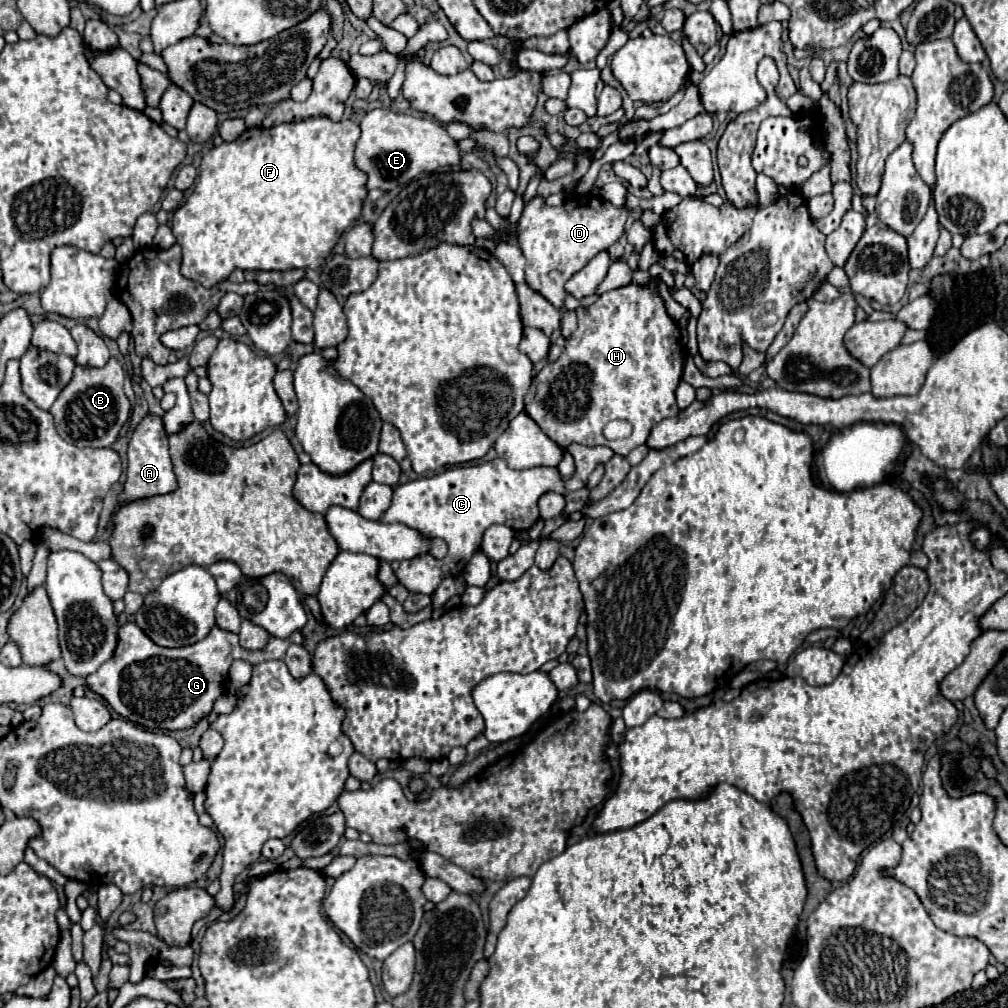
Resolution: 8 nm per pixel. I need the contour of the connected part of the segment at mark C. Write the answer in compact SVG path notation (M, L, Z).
M570 444L568 452L576 462L576 472L570 480L562 480L558 468L528 468L528 470L512 470L499 457L474 464L474 466L454 466L430 478L418 478L394 488L392 504L382 514L382 522L402 522L408 528L418 530L426 538L440 538L448 544L448 554L438 560L428 554L392 562L392 570L402 586L408 592L434 594L438 584L446 576L458 576L474 552L480 550L480 536L484 528L492 524L504 524L516 532L528 530L538 518L538 498L546 492L568 494L586 486L590 472L598 462L606 464L614 452L608 446L582 446Z

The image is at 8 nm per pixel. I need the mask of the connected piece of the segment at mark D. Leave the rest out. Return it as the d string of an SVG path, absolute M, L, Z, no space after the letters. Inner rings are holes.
M598 194L568 198L562 206L546 206L542 196L534 196L518 222L518 246L526 258L526 284L542 294L554 308L564 306L564 284L582 270L598 252L608 250L622 234L628 212L616 208Z

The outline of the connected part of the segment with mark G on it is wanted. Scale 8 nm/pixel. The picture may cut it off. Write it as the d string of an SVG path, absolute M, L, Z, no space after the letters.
M126 622L118 628L118 644L96 674L92 674L92 692L100 694L112 710L116 710L126 720L144 726L148 730L184 730L192 728L200 718L204 718L214 700L222 692L224 678L234 660L244 658L250 664L260 664L264 660L284 658L288 644L302 644L302 634L294 632L288 638L270 638L268 646L256 652L240 648L238 636L222 628L212 628L210 634L190 646L182 648L160 648L152 644L136 624Z

